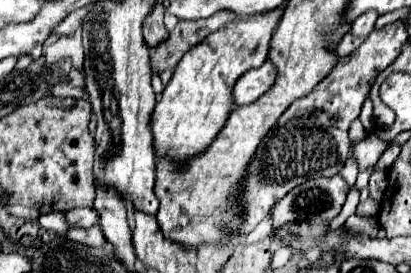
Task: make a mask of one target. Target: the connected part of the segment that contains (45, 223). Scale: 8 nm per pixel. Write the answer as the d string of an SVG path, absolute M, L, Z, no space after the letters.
M49 212L49 214L43 214L39 216L39 224L45 228L45 230L51 230L55 232L57 236L63 236L69 232L69 224L65 222L65 214L63 212Z

